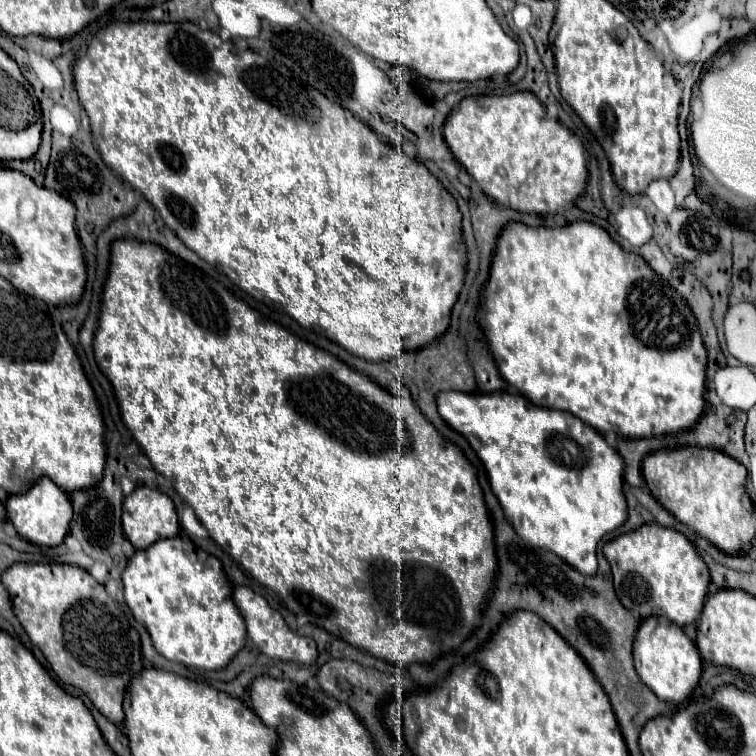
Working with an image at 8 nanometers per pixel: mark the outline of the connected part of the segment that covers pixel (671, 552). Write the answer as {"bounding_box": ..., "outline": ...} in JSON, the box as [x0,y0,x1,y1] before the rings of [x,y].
{"bounding_box":[603,523,709,627],"outline":[[[655,523],[641,525],[609,541],[603,547],[603,555],[613,571],[617,597],[629,611],[643,619],[649,615],[663,615],[679,627],[697,621],[707,595],[709,571],[683,533]]]}

